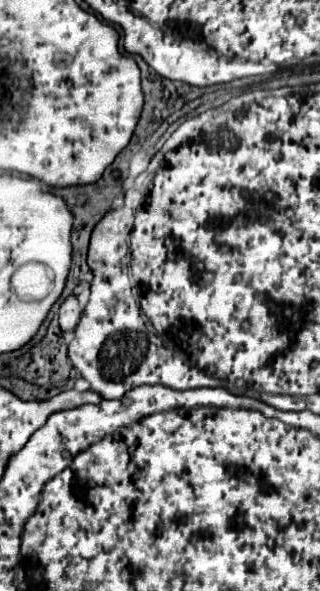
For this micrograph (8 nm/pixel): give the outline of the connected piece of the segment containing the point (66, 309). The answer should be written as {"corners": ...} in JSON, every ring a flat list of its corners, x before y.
{"corners":[[69,296,61,310,59,310,59,326,63,332,73,332,77,322,79,322,79,316,81,316,81,310,79,310,79,304,77,304,77,298,75,296]]}

